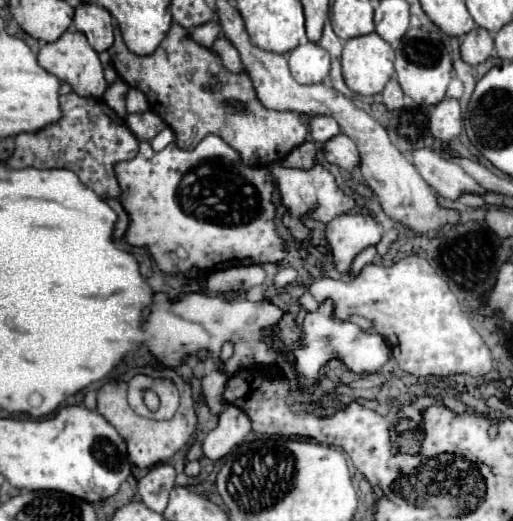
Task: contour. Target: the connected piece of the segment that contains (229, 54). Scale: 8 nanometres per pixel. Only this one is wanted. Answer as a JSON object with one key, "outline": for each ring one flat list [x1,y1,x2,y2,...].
{"outline":[[218,37,218,39,216,39,216,43,212,45,212,51,216,51,216,53,222,57,224,67,226,67,228,71,234,71,234,73,244,71,244,67,242,67,242,63,240,63,240,55,238,55,236,47,234,47,226,37]]}

